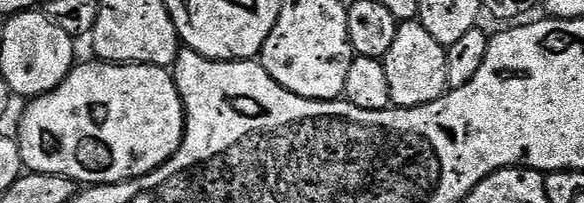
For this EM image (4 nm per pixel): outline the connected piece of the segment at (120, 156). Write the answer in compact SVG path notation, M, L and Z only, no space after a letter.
M90 61L91 63L80 62L71 68L71 71L49 93L30 100L19 119L19 135L17 142L19 152L23 158L23 166L28 172L49 173L50 175L63 175L67 179L74 179L79 185L106 185L108 183L130 183L133 179L140 179L151 171L156 171L165 161L177 153L177 149L183 140L183 99L175 84L175 76L166 67L150 67L144 63L105 63L102 61Z

